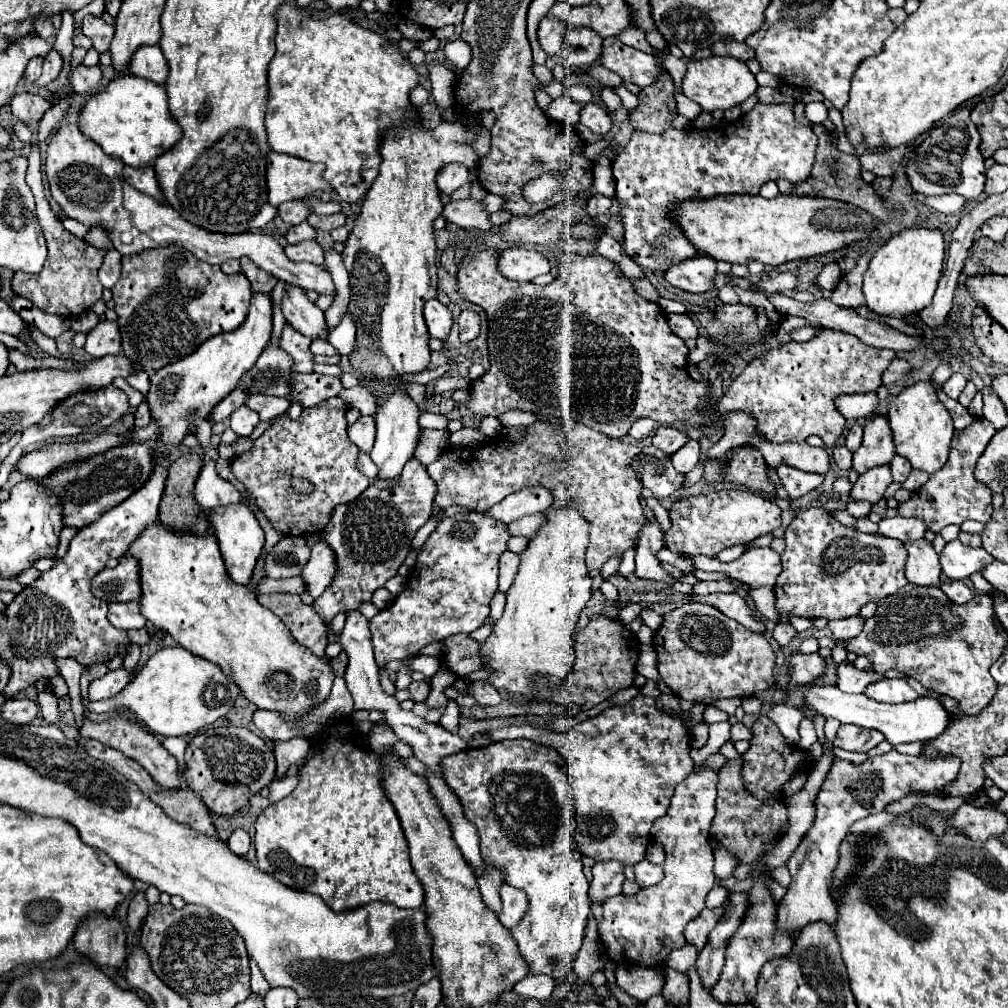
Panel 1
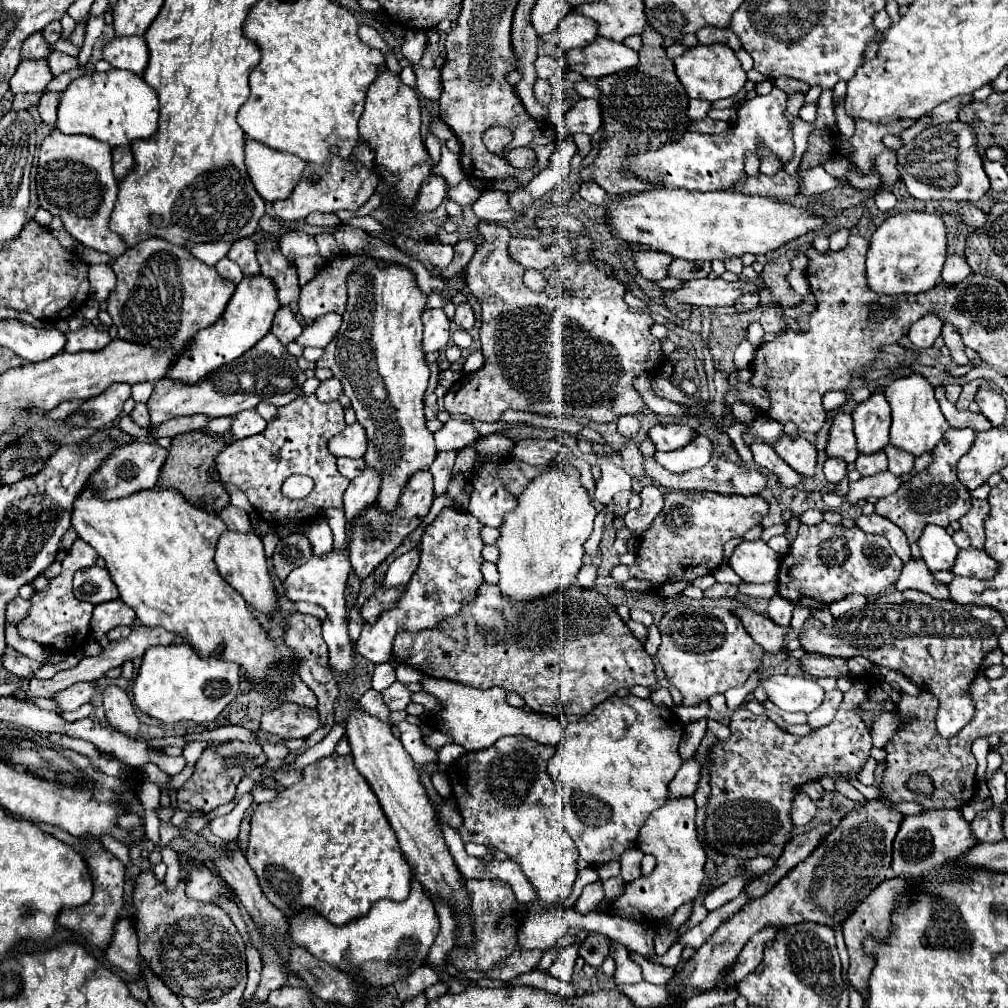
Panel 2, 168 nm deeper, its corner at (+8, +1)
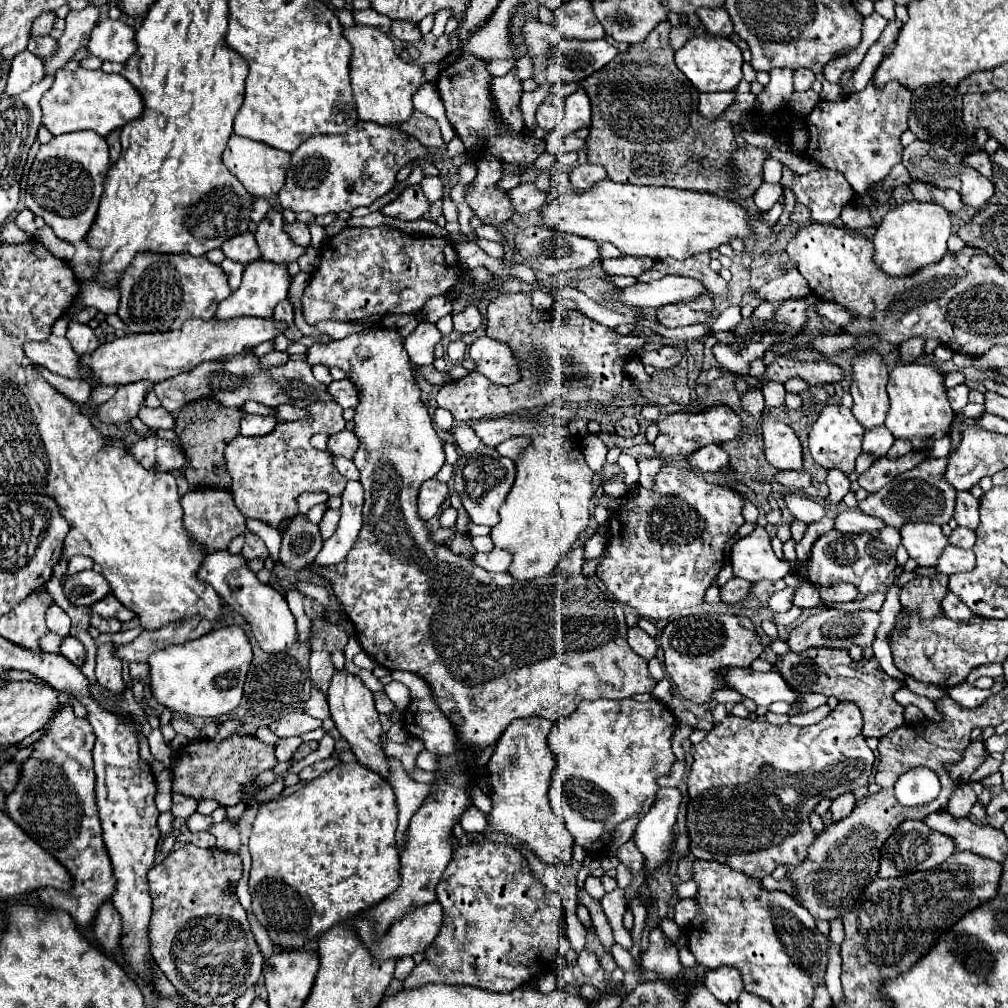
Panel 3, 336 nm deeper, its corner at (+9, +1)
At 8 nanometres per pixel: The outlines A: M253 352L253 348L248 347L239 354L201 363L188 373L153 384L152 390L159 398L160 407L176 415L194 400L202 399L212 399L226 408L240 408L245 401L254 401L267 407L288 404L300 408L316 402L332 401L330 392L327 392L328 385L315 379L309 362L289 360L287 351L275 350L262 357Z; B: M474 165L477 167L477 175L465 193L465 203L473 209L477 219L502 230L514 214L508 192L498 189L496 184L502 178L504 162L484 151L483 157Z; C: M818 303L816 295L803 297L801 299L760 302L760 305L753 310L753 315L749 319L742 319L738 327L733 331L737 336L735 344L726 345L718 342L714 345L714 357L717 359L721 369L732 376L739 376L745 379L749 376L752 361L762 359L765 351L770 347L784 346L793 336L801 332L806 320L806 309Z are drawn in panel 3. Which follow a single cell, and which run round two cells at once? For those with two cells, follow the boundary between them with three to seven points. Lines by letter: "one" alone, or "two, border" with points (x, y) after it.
A: two, border (259, 357), (258, 360), (264, 368), (282, 364), (288, 360)
B: one
C: one

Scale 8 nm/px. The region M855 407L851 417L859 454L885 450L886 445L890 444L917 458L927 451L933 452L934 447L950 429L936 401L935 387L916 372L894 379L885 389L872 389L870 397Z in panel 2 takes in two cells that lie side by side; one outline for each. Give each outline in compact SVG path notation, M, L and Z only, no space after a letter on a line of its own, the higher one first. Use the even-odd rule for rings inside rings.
M911 372L910 375L894 379L890 385L885 387L885 397L892 408L889 444L912 453L914 458L920 457L927 451L933 452L934 447L950 429L936 401L935 387L930 385L923 375Z
M872 389L870 397L855 407L851 417L859 454L885 450L889 444L892 411L885 389Z

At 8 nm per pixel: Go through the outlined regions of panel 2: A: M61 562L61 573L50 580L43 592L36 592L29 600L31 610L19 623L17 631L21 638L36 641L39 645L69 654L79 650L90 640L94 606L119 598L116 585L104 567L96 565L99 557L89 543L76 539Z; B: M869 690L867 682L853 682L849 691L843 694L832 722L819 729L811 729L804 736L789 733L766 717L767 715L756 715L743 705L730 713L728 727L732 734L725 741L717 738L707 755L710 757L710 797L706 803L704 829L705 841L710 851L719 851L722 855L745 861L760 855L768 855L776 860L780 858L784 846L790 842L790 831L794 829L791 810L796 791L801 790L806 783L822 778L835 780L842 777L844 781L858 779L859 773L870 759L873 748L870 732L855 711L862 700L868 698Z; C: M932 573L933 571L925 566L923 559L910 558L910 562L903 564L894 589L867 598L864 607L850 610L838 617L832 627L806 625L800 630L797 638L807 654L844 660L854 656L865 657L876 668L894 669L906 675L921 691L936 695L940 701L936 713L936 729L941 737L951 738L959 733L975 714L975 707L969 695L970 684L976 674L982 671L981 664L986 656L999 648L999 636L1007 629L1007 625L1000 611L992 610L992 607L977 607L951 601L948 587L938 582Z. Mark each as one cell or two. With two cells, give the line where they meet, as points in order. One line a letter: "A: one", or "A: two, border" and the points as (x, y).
A: two, border (95, 564), (80, 568), (72, 577), (73, 594), (79, 600), (87, 601), (93, 606)
B: one
C: two, border (894, 589), (916, 589), (935, 598), (949, 600)

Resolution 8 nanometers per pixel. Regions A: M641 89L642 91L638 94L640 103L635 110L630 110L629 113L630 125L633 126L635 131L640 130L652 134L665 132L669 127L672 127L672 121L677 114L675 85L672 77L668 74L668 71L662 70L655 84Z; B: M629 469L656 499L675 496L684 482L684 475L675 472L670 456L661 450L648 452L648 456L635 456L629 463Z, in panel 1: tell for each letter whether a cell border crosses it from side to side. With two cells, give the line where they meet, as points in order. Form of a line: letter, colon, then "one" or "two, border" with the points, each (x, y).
A: one
B: one

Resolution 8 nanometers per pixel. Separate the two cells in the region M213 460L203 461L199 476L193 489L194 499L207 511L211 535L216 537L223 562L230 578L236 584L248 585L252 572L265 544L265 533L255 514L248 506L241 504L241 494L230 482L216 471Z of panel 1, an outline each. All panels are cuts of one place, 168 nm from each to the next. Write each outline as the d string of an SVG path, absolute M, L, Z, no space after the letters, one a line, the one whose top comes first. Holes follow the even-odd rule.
M213 460L203 461L193 489L194 499L203 510L240 503L241 494L216 471Z
M241 503L217 506L207 511L207 520L211 535L216 537L223 562L230 578L236 584L248 585L252 572L265 544L265 533L255 514Z

